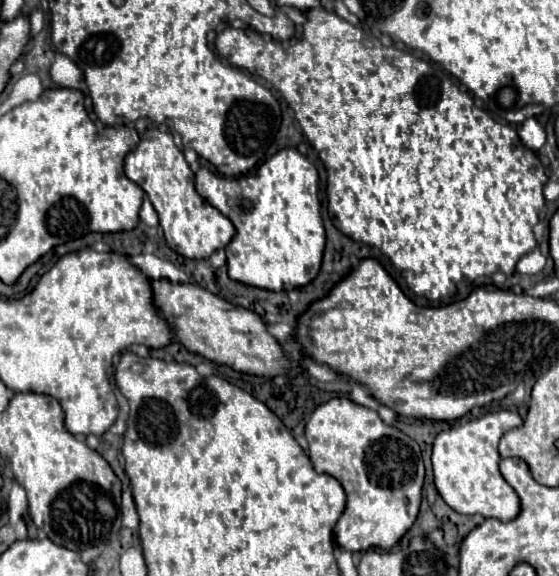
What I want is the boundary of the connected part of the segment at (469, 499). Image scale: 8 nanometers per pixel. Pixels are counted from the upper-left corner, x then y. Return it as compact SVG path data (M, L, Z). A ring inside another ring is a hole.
M503 409L467 423L455 423L451 429L437 435L431 455L435 487L451 509L463 515L483 515L485 519L493 517L499 521L513 521L519 515L519 497L499 471L501 457L497 445L505 431L515 429L521 423L523 419L519 413Z

